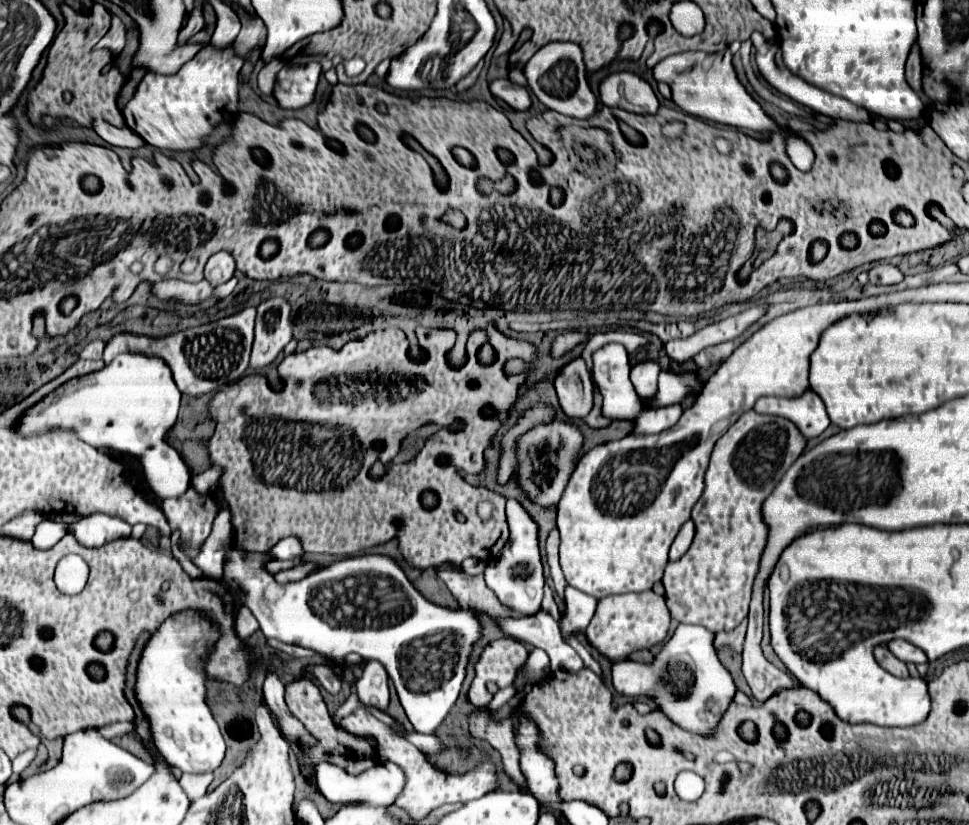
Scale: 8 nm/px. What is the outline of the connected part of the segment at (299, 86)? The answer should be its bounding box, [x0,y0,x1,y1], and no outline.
[274,61,322,109]

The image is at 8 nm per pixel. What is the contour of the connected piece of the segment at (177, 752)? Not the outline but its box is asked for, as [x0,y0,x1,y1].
[134,611,226,773]

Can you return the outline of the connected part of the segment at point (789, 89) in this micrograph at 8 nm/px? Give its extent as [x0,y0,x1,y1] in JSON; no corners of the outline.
[750,33,870,121]

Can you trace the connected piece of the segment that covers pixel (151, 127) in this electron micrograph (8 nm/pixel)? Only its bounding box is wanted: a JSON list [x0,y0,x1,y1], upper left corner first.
[124,47,244,149]

